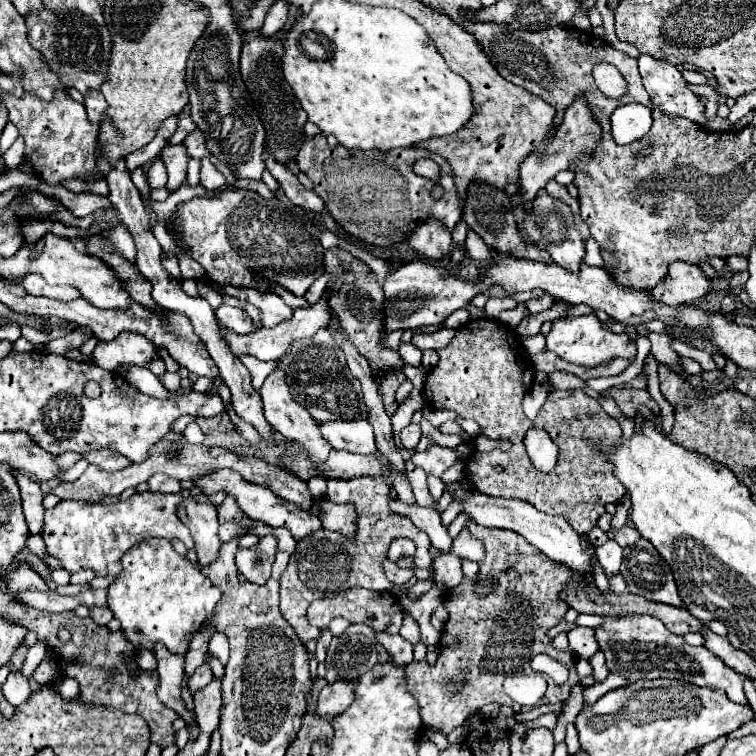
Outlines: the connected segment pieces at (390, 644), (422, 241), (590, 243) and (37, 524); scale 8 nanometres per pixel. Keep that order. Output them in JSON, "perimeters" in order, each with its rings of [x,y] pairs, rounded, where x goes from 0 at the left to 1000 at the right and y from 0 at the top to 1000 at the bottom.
{"perimeters":[[[[496,835],[496,843],[515,861],[517,874],[522,880],[538,880],[538,877],[546,874],[546,853],[541,848],[536,848],[530,840],[517,840],[517,837],[509,837],[509,835]]],[[[567,287],[544,308],[541,321],[549,335],[562,337],[565,343],[583,343],[597,329],[597,308],[581,290]]],[[[779,313],[774,319],[774,340],[771,345],[782,353],[798,353],[798,340],[795,340],[795,332],[792,332],[792,324],[787,321],[784,313]]],[[[22,626],[22,639],[28,647],[28,660],[30,660],[30,679],[38,694],[38,702],[46,708],[57,705],[57,652],[52,647],[49,636],[41,636],[38,631]]]]}

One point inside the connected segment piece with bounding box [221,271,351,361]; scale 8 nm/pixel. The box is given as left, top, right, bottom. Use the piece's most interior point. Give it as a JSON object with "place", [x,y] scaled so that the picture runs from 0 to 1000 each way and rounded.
{"place":[358,455]}

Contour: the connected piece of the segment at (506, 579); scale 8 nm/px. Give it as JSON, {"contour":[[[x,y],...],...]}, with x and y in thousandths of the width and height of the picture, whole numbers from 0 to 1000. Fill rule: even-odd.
{"contour":[[[618,692],[620,702],[639,716],[644,726],[644,737],[634,745],[636,755],[631,766],[612,763],[610,774],[599,779],[591,790],[589,803],[594,808],[594,821],[586,832],[581,848],[581,869],[570,880],[565,874],[546,877],[546,885],[538,885],[538,911],[554,925],[554,943],[560,956],[578,959],[589,972],[597,970],[599,962],[610,959],[618,946],[628,938],[636,938],[644,930],[676,933],[689,940],[689,933],[676,927],[676,922],[665,914],[665,901],[671,893],[705,893],[702,872],[713,864],[724,864],[753,885],[753,898],[745,906],[737,906],[726,898],[726,914],[716,925],[716,930],[742,930],[753,922],[755,909],[766,901],[761,888],[761,869],[729,856],[729,843],[724,835],[734,829],[750,808],[750,800],[739,792],[742,779],[747,774],[771,776],[771,766],[747,753],[742,745],[726,742],[718,731],[692,716],[692,710],[681,708],[681,702],[671,700],[642,700]],[[687,734],[716,734],[692,739],[687,745]],[[634,766],[655,766],[660,774],[647,790],[634,792],[628,787],[628,771]]]}

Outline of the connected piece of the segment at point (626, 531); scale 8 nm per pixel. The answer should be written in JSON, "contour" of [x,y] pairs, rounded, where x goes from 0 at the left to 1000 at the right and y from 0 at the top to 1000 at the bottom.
{"contour":[[[832,694],[821,697],[819,702],[806,700],[806,702],[803,702],[803,710],[806,710],[806,713],[811,713],[811,716],[816,716],[821,724],[840,721],[840,718],[848,713],[848,708],[840,702],[840,697],[832,697]]]}

